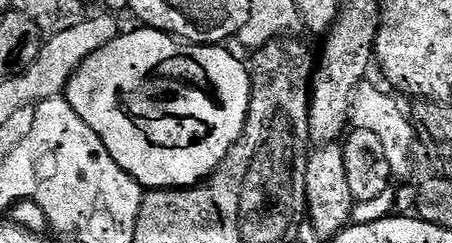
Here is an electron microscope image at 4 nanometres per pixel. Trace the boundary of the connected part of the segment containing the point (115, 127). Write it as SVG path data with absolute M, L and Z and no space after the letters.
M135 28L129 33L121 32L110 43L106 43L106 47L102 47L102 51L94 51L94 55L90 55L90 59L82 62L78 71L74 71L74 75L68 81L66 90L68 102L70 107L74 107L74 111L78 111L78 115L82 115L82 123L86 123L86 127L90 127L90 131L94 131L94 135L98 135L98 139L102 139L106 151L110 151L114 163L118 163L118 167L122 167L122 171L130 174L145 190L191 189L193 185L199 185L200 182L208 180L216 172L219 165L226 159L230 147L234 147L234 143L242 135L252 98L253 76L249 66L245 62L243 65L230 50L224 49L228 47L223 44L193 45L157 29Z

